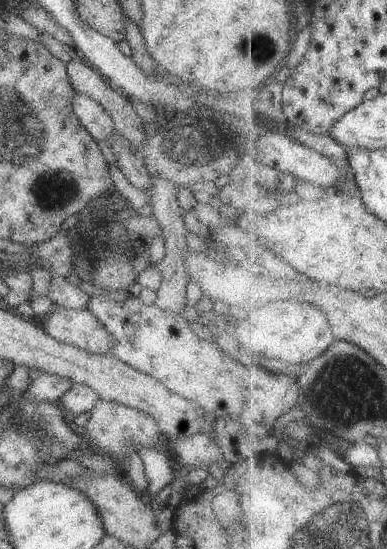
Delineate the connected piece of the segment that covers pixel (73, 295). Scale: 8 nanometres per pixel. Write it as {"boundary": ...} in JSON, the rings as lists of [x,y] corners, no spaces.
{"boundary":[[[50,271],[50,284],[48,284],[48,298],[56,308],[84,310],[88,306],[89,296],[76,285],[69,284],[64,277]]]}

